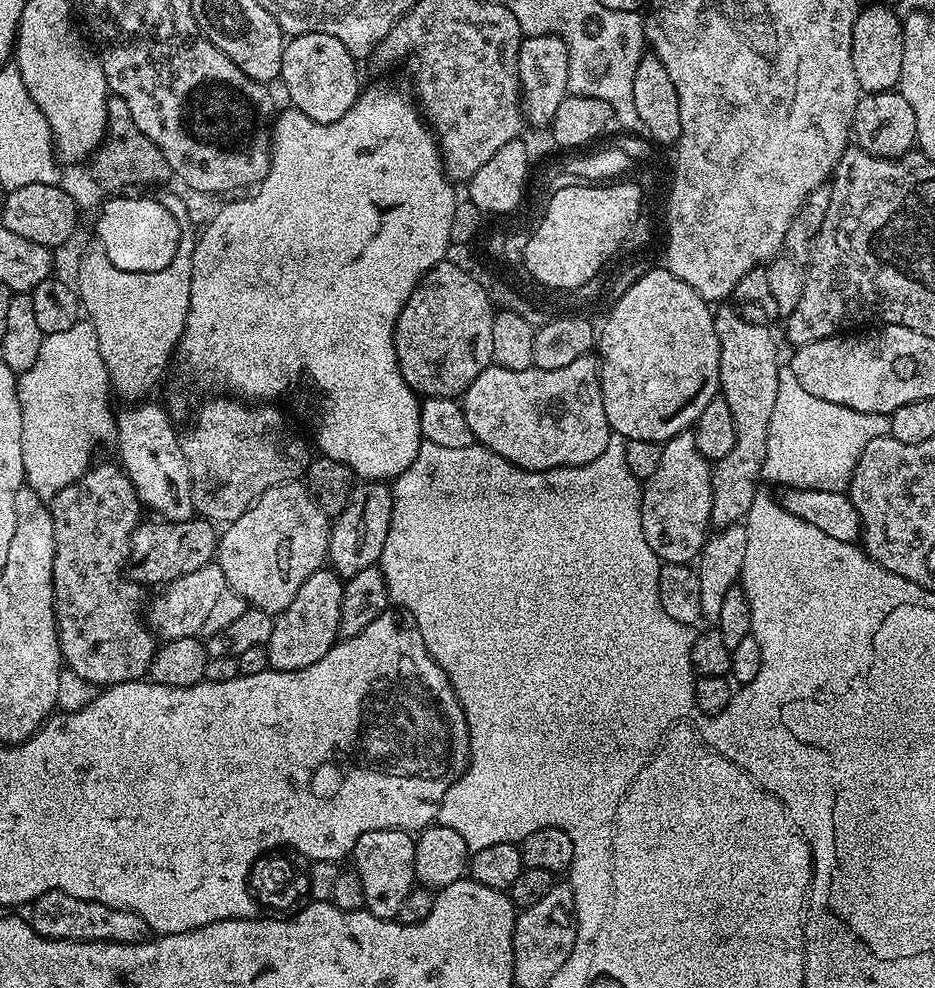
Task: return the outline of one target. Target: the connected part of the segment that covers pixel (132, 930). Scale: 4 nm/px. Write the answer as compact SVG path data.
M43 892L30 905L32 929L48 940L106 940L113 944L138 944L149 935L146 921L137 912L125 912L122 908L111 908L93 900L74 898L65 892Z

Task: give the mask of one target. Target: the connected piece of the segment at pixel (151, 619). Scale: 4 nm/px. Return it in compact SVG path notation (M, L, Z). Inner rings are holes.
M216 562L202 566L192 574L182 574L177 580L169 580L157 592L160 593L153 598L152 605L149 608L147 605L146 620L155 635L164 640L213 636L218 630L230 626L246 607L242 597L226 582L226 574L222 574Z

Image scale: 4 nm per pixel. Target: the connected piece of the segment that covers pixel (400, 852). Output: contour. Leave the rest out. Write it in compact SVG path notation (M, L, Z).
M397 828L370 830L358 838L350 853L351 863L358 878L362 878L364 908L383 920L396 920L402 904L416 884L414 870L414 850L416 841L413 833L403 832Z

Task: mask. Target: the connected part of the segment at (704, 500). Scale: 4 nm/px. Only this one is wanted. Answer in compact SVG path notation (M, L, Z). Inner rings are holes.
M695 431L679 432L663 441L658 470L643 481L640 494L642 534L661 562L692 564L703 552L712 522L712 469L696 448Z

